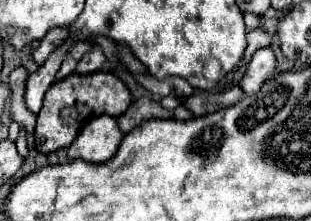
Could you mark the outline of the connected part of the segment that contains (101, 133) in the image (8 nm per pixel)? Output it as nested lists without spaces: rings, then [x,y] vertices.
[[[98,115],[90,119],[78,137],[68,147],[68,159],[84,159],[90,163],[104,163],[112,159],[122,141],[122,133],[116,127],[116,119]]]

